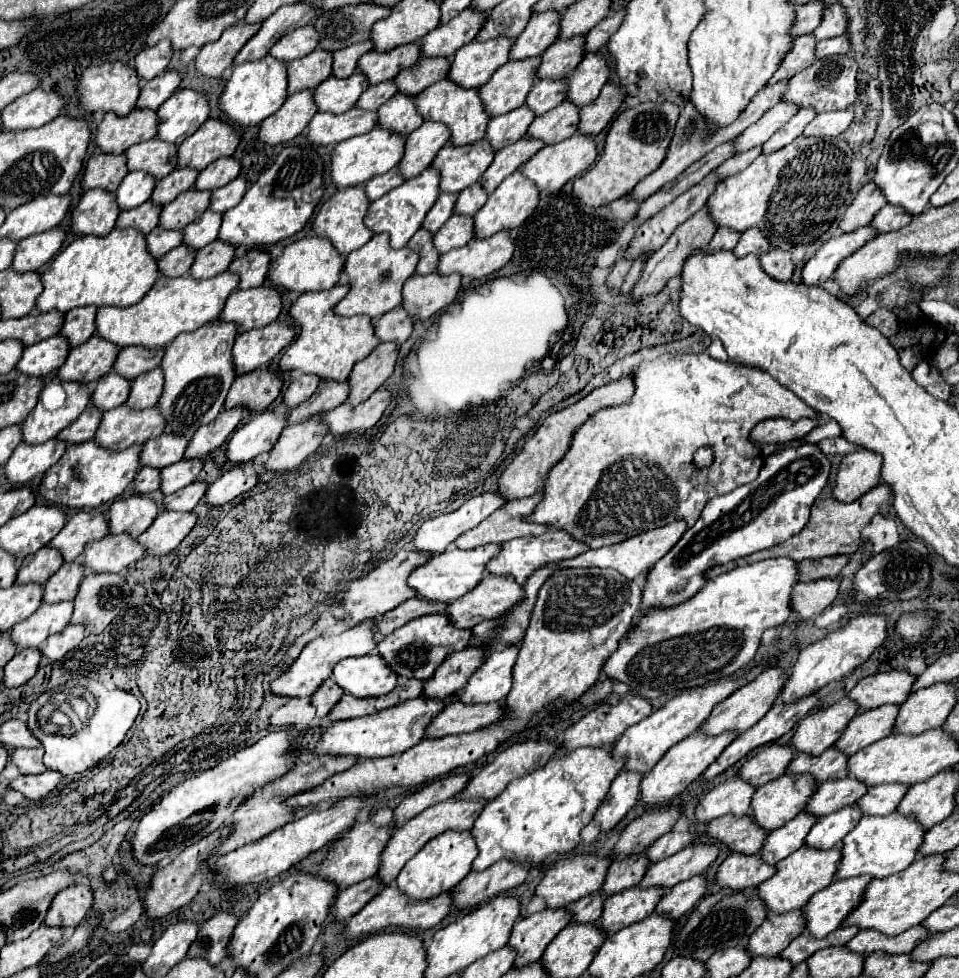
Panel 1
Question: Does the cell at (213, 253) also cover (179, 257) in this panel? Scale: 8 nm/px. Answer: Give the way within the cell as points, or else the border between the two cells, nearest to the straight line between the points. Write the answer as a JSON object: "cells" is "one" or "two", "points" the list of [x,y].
{"cells":"two","points":[[190,273],[192,264],[196,259],[197,251]]}

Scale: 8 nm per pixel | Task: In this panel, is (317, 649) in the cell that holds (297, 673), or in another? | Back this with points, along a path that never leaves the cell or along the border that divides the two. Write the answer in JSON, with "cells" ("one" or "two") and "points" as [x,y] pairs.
{"cells":"one","points":[[311,664]]}

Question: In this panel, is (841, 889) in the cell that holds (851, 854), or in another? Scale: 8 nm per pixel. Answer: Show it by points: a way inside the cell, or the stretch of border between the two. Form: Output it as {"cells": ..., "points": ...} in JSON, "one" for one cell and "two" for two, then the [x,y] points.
{"cells":"two","points":[[835,879],[843,880],[844,878],[863,877],[864,874],[869,874],[870,876],[872,876],[873,879]]}

